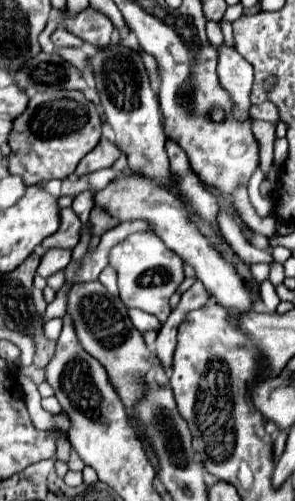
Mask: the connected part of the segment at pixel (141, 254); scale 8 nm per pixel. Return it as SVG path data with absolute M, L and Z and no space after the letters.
M134 233L110 251L110 265L118 271L120 299L128 307L156 315L160 325L164 325L172 311L170 297L184 281L184 261L172 249L166 249L164 241L154 233Z

